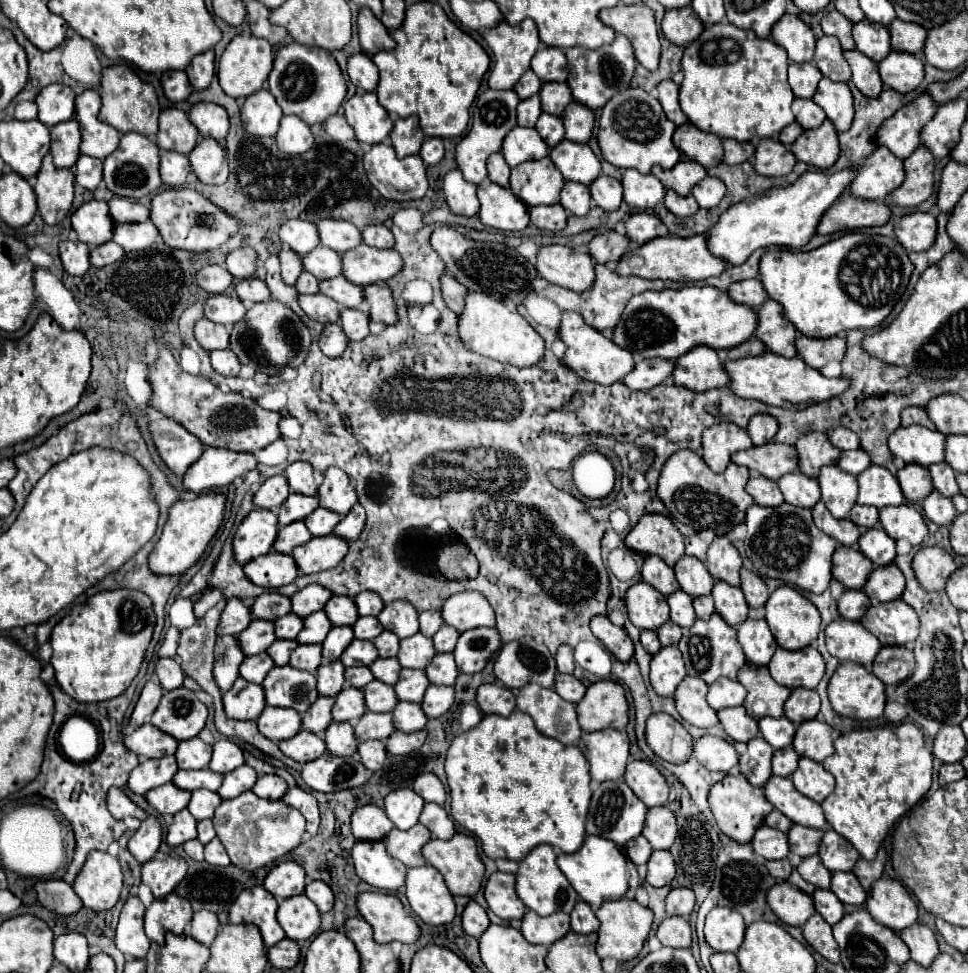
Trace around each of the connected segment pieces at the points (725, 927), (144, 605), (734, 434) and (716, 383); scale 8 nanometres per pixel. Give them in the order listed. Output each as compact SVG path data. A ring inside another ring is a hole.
M714 907L706 917L706 943L714 951L728 951L736 953L744 941L744 921L740 913L734 913L732 909Z
M116 589L116 591L102 591L96 593L82 605L76 605L70 615L66 615L50 635L52 645L52 667L54 677L62 691L80 701L80 703L98 703L106 699L114 699L124 693L132 679L138 675L138 669L144 659L144 651L152 639L152 631L156 625L156 617L150 605L150 599L144 593L130 591L130 589Z
M718 423L702 433L702 447L706 465L714 473L722 473L728 467L732 453L750 449L752 439L734 423Z
M706 345L694 347L694 349L690 349L690 353L678 357L678 361L674 363L674 371L672 371L670 379L676 387L684 387L684 389L690 389L694 393L726 387L726 373L722 373L722 361L718 359L716 351L706 349Z

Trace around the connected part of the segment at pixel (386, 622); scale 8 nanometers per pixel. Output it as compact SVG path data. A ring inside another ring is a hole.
M394 601L386 605L384 611L378 615L378 621L384 629L392 631L400 639L418 633L418 611L414 611L408 601Z

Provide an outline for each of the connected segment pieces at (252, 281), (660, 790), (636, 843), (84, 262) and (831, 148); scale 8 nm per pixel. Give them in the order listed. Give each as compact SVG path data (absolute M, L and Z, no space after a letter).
M248 277L248 279L238 281L238 283L234 285L234 291L236 291L236 297L238 297L244 305L262 303L262 301L270 299L268 285L266 285L262 279L256 279L256 277Z
M630 761L624 773L626 785L630 779L630 789L644 801L644 805L658 807L668 801L668 785L660 771L648 761Z
M638 835L634 837L632 841L626 843L626 855L628 859L634 863L634 865L642 865L648 861L648 857L652 855L652 849L650 849L650 843L646 841L646 837Z
M62 241L58 255L70 275L84 275L90 267L90 247L80 241Z
M824 121L820 127L804 131L798 141L792 143L790 151L798 161L804 161L808 165L826 169L832 167L840 155L838 147L838 133L832 125L832 121Z

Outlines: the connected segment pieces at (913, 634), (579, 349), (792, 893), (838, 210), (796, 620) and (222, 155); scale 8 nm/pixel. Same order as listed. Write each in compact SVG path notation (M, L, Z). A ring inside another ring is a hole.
M902 599L896 601L874 601L870 605L870 609L866 611L866 615L860 619L860 623L878 637L878 641L882 645L906 645L910 641L916 641L918 637L918 615L914 613L914 609L910 609L910 605L906 605Z
M570 311L562 313L560 325L558 325L558 337L568 347L560 361L568 369L572 369L580 379L594 381L594 383L600 383L600 385L612 385L612 383L620 381L622 377L626 377L626 373L630 373L630 369L634 367L634 359L632 359L632 355L626 349L618 349L600 331L590 329L582 321L582 317L578 317L578 313L570 313Z
M788 881L770 887L766 893L766 901L782 923L794 927L802 927L806 919L816 913L812 905L812 897L802 893L798 887L790 885Z
M844 191L822 215L816 233L828 235L836 231L876 227L876 225L884 225L888 219L890 219L890 207L886 203L858 199Z
M778 587L766 601L766 621L776 643L788 651L808 647L820 631L818 609L794 587Z
M200 139L196 149L188 155L192 171L206 185L218 185L226 181L228 175L228 159L222 143L214 139Z

